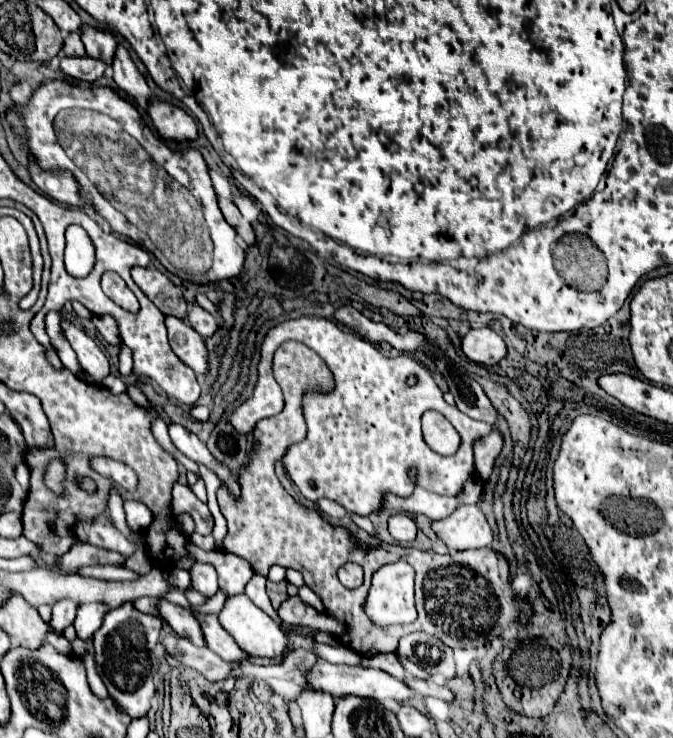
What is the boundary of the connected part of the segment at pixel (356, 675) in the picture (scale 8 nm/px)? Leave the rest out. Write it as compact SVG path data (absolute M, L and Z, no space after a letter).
M318 658L316 666L310 670L308 674L310 678L310 686L314 690L322 690L322 692L328 692L332 694L334 698L340 698L340 696L346 696L346 694L354 694L354 696L364 696L364 698L374 698L374 700L386 700L386 698L392 698L392 700L410 700L414 696L412 688L408 688L402 680L394 678L392 674L384 672L384 670L376 670L376 668L364 668L364 666L344 666L344 664L330 664L322 658Z

